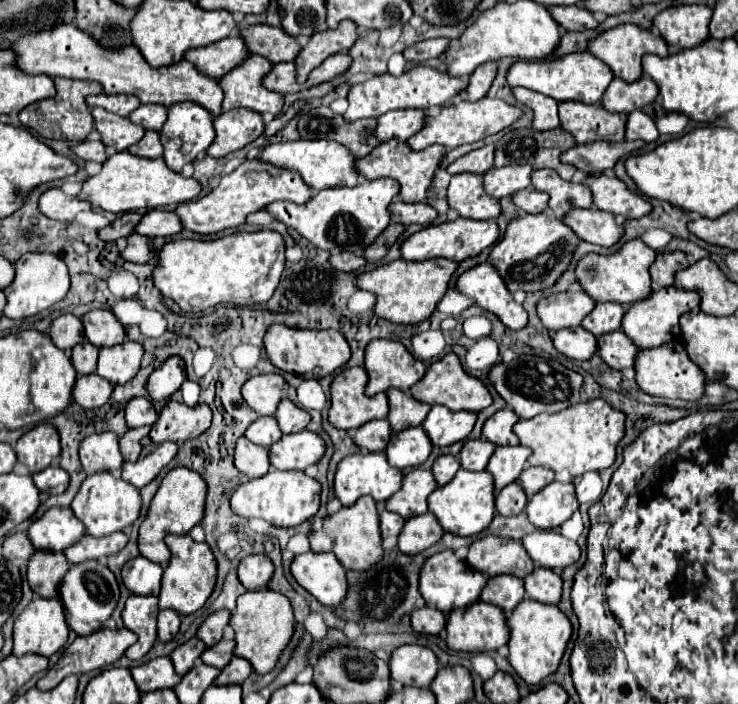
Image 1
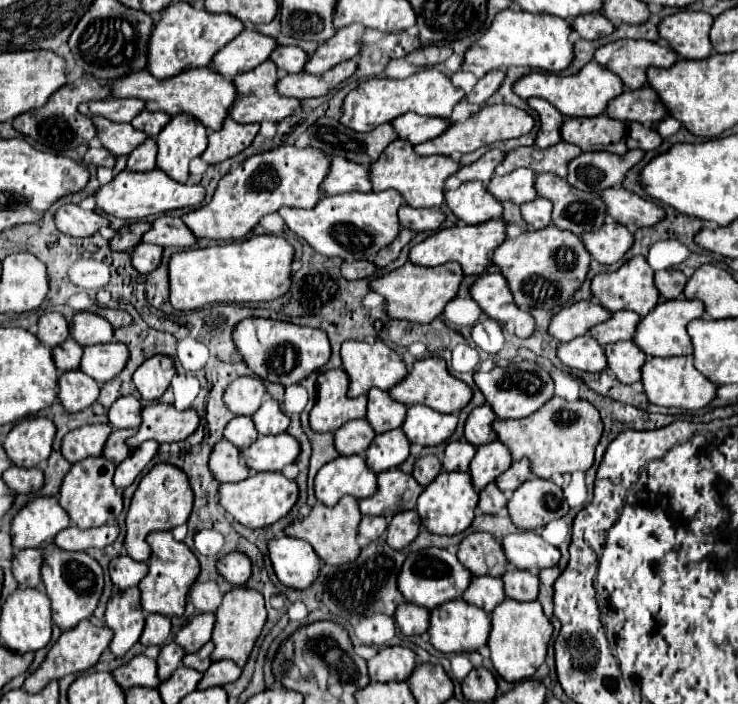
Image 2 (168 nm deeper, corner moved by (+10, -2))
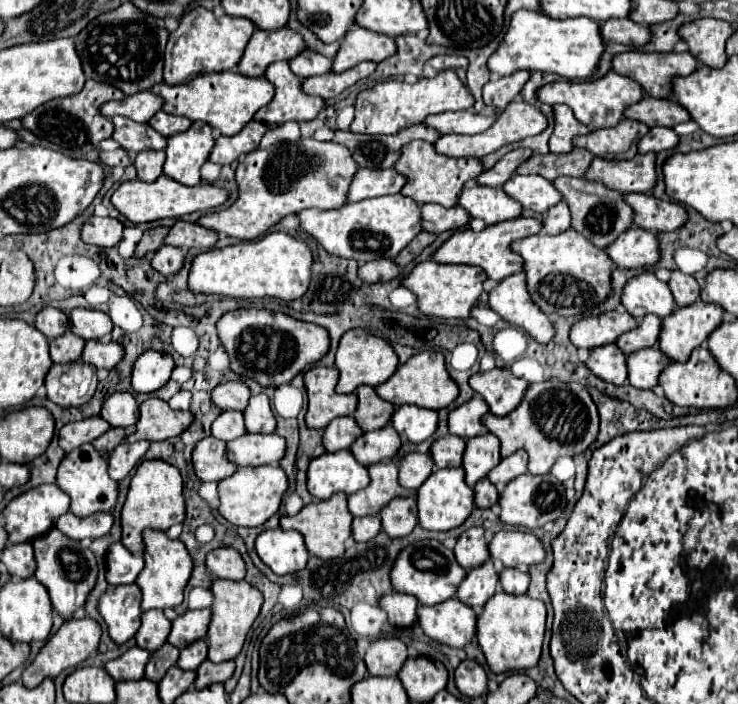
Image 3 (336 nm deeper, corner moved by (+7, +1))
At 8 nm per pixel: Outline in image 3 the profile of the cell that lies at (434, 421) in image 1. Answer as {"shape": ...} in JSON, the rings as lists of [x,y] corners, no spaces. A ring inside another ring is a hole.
{"shape":[[[399,406],[391,416],[391,426],[409,442],[419,444],[437,430],[437,412],[419,406]]]}

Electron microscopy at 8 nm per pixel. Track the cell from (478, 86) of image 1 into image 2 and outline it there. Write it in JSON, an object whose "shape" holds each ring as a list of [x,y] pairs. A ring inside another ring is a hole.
{"shape":[[[494,69],[494,73],[486,73],[486,77],[478,79],[474,89],[470,93],[466,93],[466,101],[476,103],[476,105],[484,105],[486,99],[500,87],[502,79],[504,79],[504,71],[500,71],[500,69],[498,71]]]}

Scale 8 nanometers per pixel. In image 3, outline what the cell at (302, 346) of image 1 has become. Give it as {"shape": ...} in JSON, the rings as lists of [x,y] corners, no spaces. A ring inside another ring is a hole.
{"shape":[[[233,310],[217,322],[217,336],[229,354],[229,370],[243,378],[253,378],[261,386],[289,384],[303,368],[319,362],[329,350],[325,328],[295,320],[283,312],[271,310]]]}

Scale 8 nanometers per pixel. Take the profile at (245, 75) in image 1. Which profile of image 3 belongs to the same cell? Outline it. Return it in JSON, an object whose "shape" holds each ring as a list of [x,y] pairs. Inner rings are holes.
{"shape":[[[275,62],[267,68],[265,78],[275,84],[273,100],[263,106],[255,120],[267,122],[269,126],[293,122],[309,122],[325,108],[325,100],[319,96],[309,96],[301,90],[301,78],[295,76],[287,62]]]}

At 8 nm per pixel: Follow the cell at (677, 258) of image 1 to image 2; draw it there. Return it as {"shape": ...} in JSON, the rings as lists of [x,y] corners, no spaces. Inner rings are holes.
{"shape":[[[664,269],[664,271],[656,271],[654,273],[654,283],[656,289],[660,293],[660,297],[664,299],[676,299],[682,295],[682,287],[686,285],[686,275],[678,269]]]}

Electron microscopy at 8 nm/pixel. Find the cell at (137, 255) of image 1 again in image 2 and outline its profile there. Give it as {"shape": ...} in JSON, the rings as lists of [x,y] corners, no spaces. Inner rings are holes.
{"shape":[[[138,243],[132,253],[132,267],[138,273],[150,273],[160,265],[162,259],[162,247],[158,245],[150,245],[150,243]]]}

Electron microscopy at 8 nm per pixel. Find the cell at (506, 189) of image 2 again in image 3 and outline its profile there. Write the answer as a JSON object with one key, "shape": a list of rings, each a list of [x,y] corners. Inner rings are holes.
{"shape":[[[515,176],[503,186],[505,194],[515,198],[523,208],[533,212],[547,212],[551,206],[563,200],[563,196],[555,190],[553,182],[547,182],[541,176]]]}

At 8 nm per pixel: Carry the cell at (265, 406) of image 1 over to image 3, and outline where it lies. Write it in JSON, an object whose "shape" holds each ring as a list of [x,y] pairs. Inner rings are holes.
{"shape":[[[225,382],[215,386],[211,400],[219,410],[245,410],[251,392],[243,382]]]}

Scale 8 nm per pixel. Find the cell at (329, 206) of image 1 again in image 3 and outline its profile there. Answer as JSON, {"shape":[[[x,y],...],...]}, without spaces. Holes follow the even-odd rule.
{"shape":[[[393,194],[393,196],[379,196],[379,198],[369,198],[361,202],[347,202],[341,210],[303,210],[297,214],[301,218],[301,228],[307,230],[329,254],[341,256],[341,258],[353,258],[357,262],[369,262],[369,260],[381,260],[389,258],[395,260],[397,254],[423,230],[421,228],[421,210],[417,202],[403,194]]]}

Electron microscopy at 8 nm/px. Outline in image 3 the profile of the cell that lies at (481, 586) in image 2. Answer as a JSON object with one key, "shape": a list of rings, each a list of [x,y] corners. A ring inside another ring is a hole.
{"shape":[[[487,560],[483,566],[471,568],[467,572],[461,586],[457,588],[457,598],[475,610],[481,610],[485,602],[495,594],[497,582],[499,582],[499,576],[493,568],[493,562]]]}

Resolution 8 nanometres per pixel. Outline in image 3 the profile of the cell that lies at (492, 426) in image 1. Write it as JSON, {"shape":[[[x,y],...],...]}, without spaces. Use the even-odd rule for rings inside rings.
{"shape":[[[475,394],[471,400],[467,400],[465,404],[449,412],[449,418],[447,418],[449,432],[459,438],[473,438],[473,436],[485,434],[487,430],[481,424],[481,416],[485,412],[489,412],[489,406],[479,394]]]}

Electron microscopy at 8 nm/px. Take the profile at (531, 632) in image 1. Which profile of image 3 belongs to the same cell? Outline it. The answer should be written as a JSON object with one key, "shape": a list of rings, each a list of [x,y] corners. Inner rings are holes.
{"shape":[[[497,592],[485,602],[483,612],[477,616],[477,642],[485,654],[491,672],[501,674],[509,670],[533,668],[541,656],[541,644],[545,634],[545,604],[529,596],[513,596]]]}

